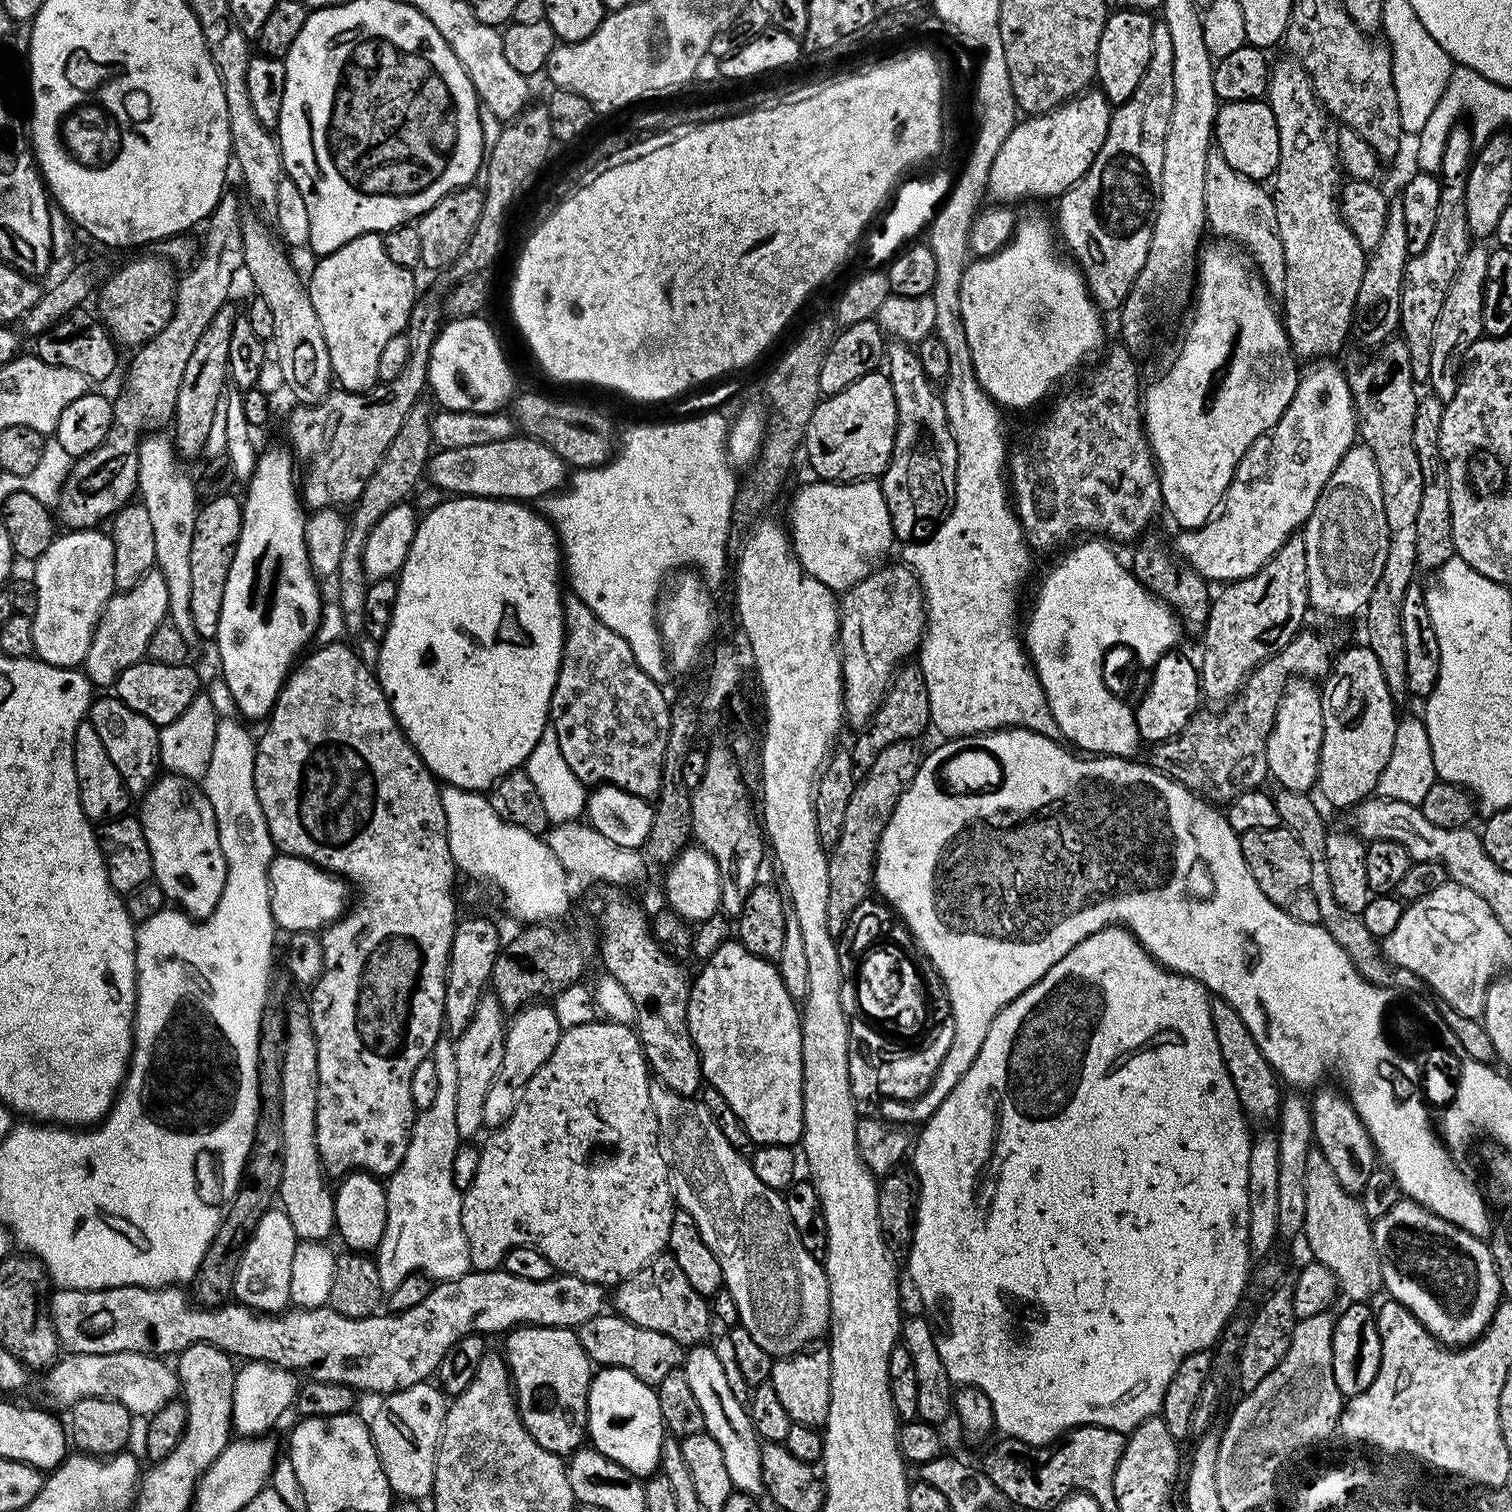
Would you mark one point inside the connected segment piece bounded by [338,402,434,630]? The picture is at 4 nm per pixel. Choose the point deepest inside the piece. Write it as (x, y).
(399, 474)

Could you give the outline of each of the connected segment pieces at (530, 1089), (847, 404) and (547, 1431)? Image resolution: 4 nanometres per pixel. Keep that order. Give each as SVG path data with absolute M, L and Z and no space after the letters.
M597 1018L589 1024L576 1024L573 1028L565 1027L558 1038L558 1046L554 1046L554 1054L550 1054L550 1058L538 1070L538 1074L534 1074L534 1078L530 1078L530 1082L526 1086L526 1090L522 1094L522 1098L518 1102L518 1110L514 1110L514 1118L510 1118L510 1122L506 1122L500 1128L489 1131L488 1137L485 1138L484 1144L480 1148L480 1161L478 1162L477 1173L474 1174L474 1180L470 1182L468 1188L462 1192L462 1230L466 1234L466 1242L470 1250L470 1262L472 1268L478 1272L490 1272L499 1269L504 1262L504 1256L512 1248L518 1246L527 1246L527 1248L537 1248L542 1254L546 1254L546 1258L550 1258L553 1269L559 1270L561 1273L577 1276L583 1280L589 1280L595 1284L605 1286L615 1286L621 1280L628 1279L629 1276L638 1274L642 1269L647 1268L649 1263L656 1259L667 1249L668 1239L670 1238L670 1222L674 1211L674 1180L670 1175L670 1165L666 1159L665 1153L662 1151L662 1133L658 1124L658 1118L654 1114L654 1106L650 1102L650 1086L654 1083L653 1077L650 1075L650 1065L648 1059L644 1057L644 1045L640 1043L640 1037L635 1027L616 1024L607 1018Z
M877 370L858 378L841 392L821 399L813 417L805 428L802 452L808 455L808 464L824 482L843 482L867 480L883 477L889 464L893 463L896 449L897 414L895 390L889 380L889 373Z
M526 1324L511 1329L503 1340L502 1355L512 1374L516 1407L520 1409L520 1417L526 1430L532 1435L534 1442L538 1442L538 1446L550 1450L558 1457L571 1457L572 1453L585 1443L588 1435L588 1391L594 1375L594 1365L586 1350L582 1350L579 1331Z

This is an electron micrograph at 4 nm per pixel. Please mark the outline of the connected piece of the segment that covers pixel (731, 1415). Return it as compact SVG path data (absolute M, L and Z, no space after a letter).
M707 1343L689 1347L682 1371L686 1374L686 1382L690 1382L690 1390L694 1393L698 1407L702 1410L704 1431L712 1435L714 1442L718 1442L718 1447L722 1450L722 1459L726 1461L726 1471L730 1473L733 1489L759 1497L765 1491L760 1461L762 1441L752 1426L752 1418L745 1401L734 1398L734 1390L730 1390L726 1369L722 1367L715 1347Z

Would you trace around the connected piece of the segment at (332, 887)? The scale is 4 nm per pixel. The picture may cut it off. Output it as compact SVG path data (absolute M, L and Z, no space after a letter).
M277 855L268 867L268 887L272 890L272 916L288 934L320 932L339 920L346 911L344 903L348 900L349 885L327 868L300 856Z

